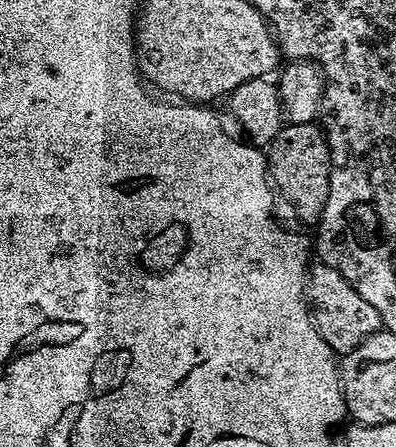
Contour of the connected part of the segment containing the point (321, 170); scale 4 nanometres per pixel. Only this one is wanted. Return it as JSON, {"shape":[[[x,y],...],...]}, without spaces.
{"shape":[[[286,122],[279,134],[267,144],[267,170],[274,188],[289,198],[294,213],[303,222],[310,225],[321,222],[327,193],[331,193],[333,158],[324,130],[316,122]]]}

